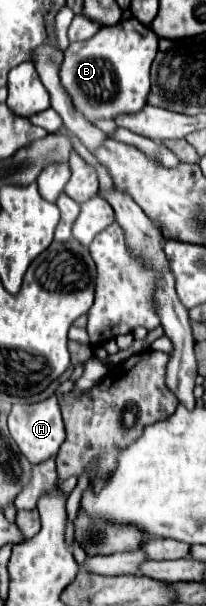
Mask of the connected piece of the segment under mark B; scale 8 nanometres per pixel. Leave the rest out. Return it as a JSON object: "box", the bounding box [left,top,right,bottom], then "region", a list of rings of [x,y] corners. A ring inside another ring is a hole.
{"box":[60,18,158,124],"region":[[[136,18],[120,20],[114,26],[102,26],[90,40],[72,42],[64,50],[64,60],[60,66],[62,88],[70,94],[74,108],[92,124],[98,120],[114,120],[120,114],[134,114],[146,106],[150,94],[150,64],[156,56],[156,50],[158,36]]]}

